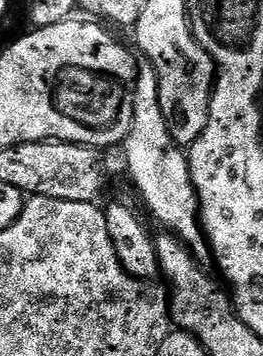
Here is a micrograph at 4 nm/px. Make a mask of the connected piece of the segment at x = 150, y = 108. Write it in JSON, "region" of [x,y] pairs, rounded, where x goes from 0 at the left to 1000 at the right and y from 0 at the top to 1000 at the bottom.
{"region":[[[563,169],[540,171],[521,191],[521,239],[498,253],[498,329],[490,334],[490,376],[468,402],[475,421],[475,455],[490,463],[490,489],[506,497],[506,522],[536,542],[551,579],[567,587],[563,610],[612,632],[639,654],[688,671],[753,728],[791,728],[802,694],[764,638],[764,604],[749,573],[749,542],[730,511],[719,508],[719,449],[700,419],[681,416],[662,396],[650,371],[639,368],[639,343],[624,331],[620,306],[605,287],[608,239],[597,233],[593,194]]]}

